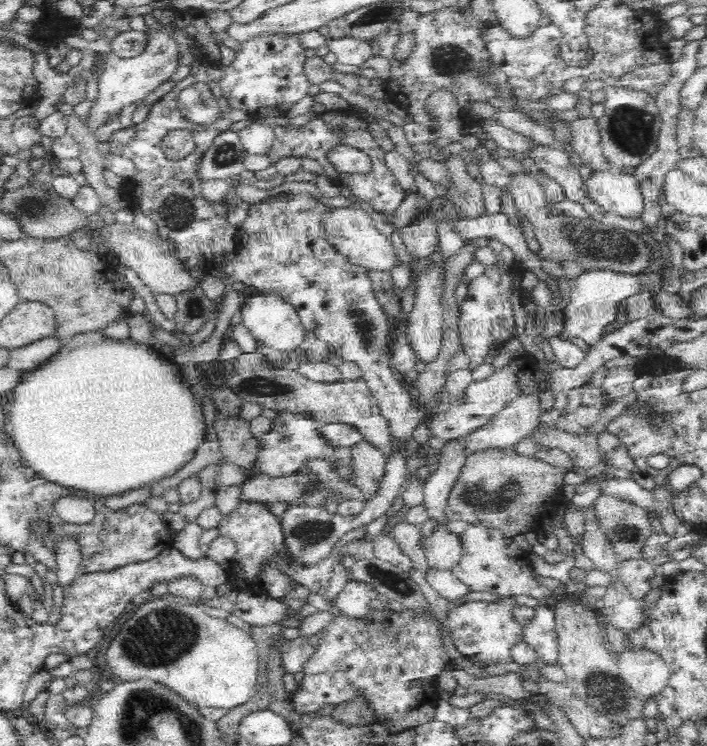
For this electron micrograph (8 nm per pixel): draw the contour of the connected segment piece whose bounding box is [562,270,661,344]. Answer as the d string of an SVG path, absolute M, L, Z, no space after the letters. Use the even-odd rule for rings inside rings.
M590 270L584 271L578 278L568 278L566 282L570 286L571 301L562 312L564 320L562 338L576 336L589 344L594 344L600 338L602 330L615 320L620 302L625 302L628 296L640 292L640 288L644 290L648 286L655 286L658 291L661 290L661 279L658 272L649 275L642 275L642 273L635 275L613 270Z

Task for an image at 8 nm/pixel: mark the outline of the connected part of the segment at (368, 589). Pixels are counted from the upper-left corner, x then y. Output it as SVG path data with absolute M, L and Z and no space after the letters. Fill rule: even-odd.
M348 580L333 600L333 606L346 616L362 616L368 610L369 602L374 598L380 598L380 594L372 586Z

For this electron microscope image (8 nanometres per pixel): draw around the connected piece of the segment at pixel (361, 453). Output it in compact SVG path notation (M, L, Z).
M364 442L353 449L353 456L356 467L354 483L366 500L375 499L381 489L383 477L386 476L387 456Z

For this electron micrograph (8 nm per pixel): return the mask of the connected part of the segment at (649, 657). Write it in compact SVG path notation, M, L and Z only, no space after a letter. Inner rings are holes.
M625 649L617 656L622 681L640 699L642 706L666 688L670 679L668 666L654 652Z

